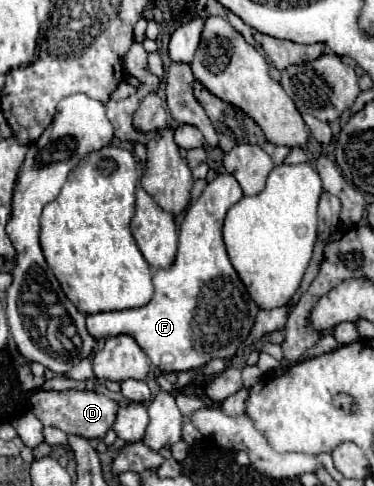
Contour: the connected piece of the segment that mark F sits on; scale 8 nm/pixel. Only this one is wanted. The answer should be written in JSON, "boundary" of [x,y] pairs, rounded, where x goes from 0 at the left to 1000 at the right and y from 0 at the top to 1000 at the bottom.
{"boundary":[[[594,356],[561,372],[535,409],[497,430],[460,549],[412,558],[412,611],[401,623],[369,636],[230,648],[241,689],[257,698],[326,685],[358,693],[406,751],[439,767],[513,763],[572,735],[620,735],[668,689],[695,640],[620,549],[594,496],[599,447],[647,405],[652,397],[620,360]]]}

